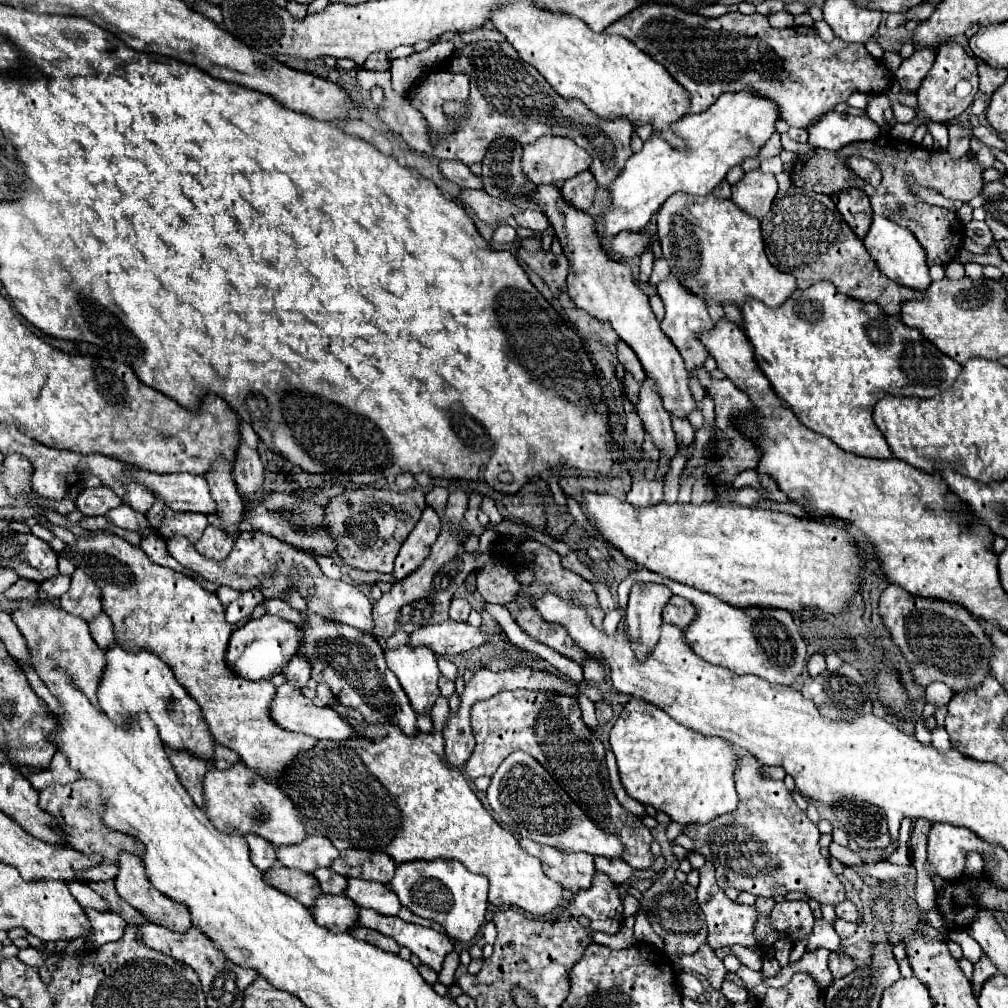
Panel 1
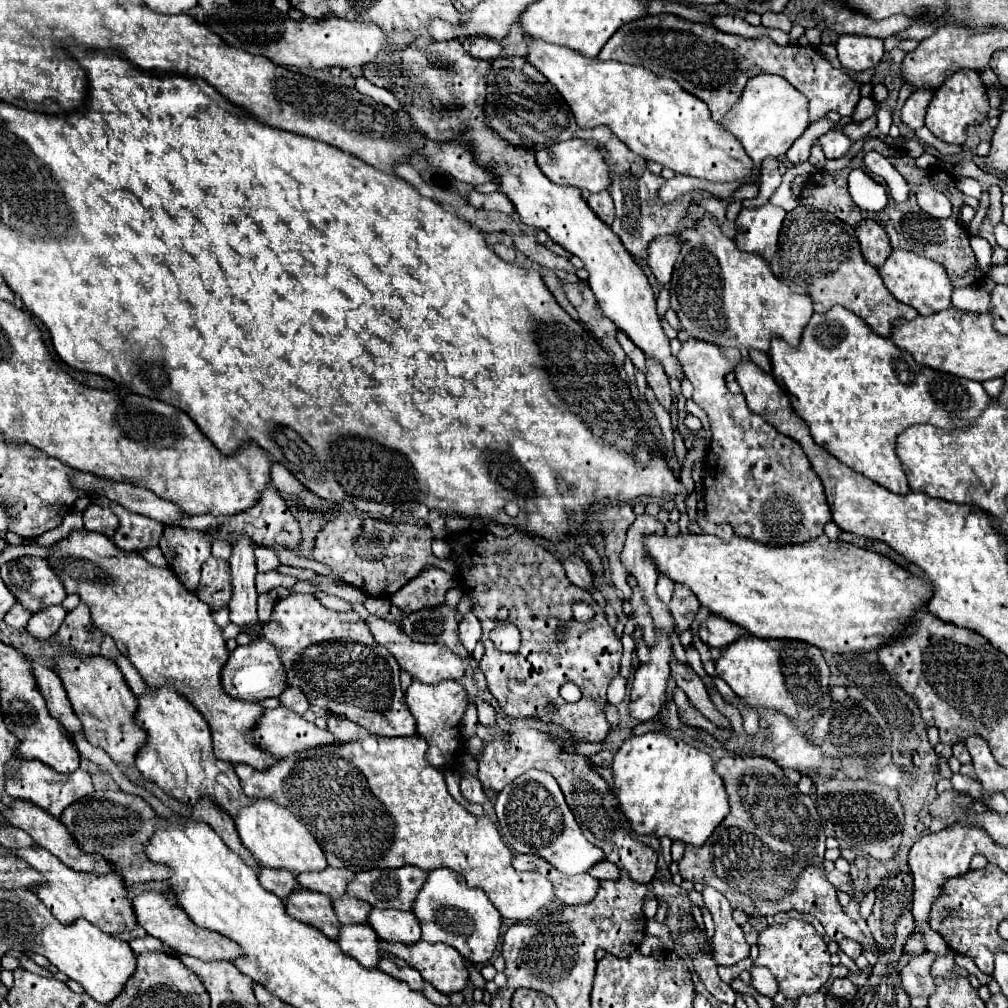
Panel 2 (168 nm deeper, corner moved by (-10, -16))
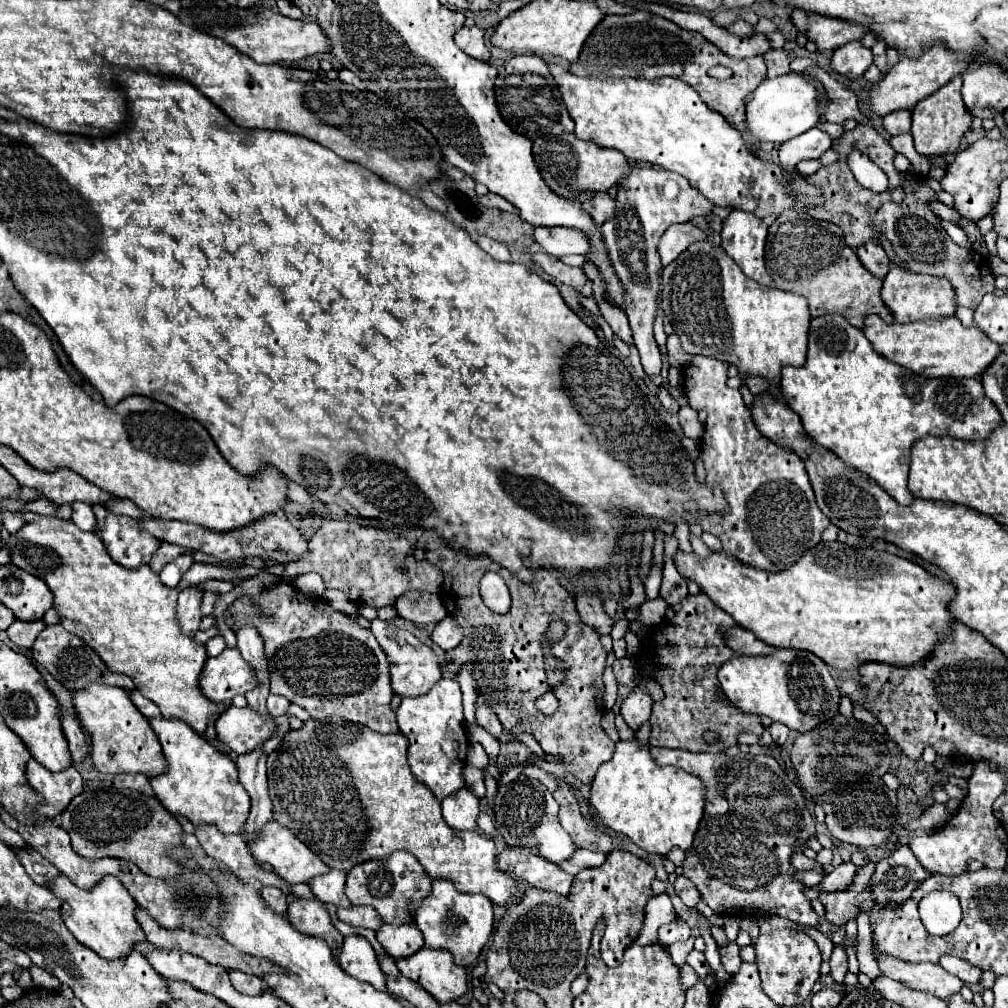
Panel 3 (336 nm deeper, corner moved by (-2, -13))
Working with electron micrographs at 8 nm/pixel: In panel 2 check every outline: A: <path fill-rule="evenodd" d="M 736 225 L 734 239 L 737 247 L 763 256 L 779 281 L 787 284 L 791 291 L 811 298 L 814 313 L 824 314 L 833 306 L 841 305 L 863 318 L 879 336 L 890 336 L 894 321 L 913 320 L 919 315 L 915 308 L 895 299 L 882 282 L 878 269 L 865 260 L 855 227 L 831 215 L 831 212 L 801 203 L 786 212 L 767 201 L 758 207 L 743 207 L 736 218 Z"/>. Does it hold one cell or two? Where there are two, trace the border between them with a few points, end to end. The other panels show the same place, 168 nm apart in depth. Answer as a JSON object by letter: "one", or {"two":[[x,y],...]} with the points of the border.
{"A":{"two":[[787,212],[778,232],[776,249],[769,260],[770,262]]}}

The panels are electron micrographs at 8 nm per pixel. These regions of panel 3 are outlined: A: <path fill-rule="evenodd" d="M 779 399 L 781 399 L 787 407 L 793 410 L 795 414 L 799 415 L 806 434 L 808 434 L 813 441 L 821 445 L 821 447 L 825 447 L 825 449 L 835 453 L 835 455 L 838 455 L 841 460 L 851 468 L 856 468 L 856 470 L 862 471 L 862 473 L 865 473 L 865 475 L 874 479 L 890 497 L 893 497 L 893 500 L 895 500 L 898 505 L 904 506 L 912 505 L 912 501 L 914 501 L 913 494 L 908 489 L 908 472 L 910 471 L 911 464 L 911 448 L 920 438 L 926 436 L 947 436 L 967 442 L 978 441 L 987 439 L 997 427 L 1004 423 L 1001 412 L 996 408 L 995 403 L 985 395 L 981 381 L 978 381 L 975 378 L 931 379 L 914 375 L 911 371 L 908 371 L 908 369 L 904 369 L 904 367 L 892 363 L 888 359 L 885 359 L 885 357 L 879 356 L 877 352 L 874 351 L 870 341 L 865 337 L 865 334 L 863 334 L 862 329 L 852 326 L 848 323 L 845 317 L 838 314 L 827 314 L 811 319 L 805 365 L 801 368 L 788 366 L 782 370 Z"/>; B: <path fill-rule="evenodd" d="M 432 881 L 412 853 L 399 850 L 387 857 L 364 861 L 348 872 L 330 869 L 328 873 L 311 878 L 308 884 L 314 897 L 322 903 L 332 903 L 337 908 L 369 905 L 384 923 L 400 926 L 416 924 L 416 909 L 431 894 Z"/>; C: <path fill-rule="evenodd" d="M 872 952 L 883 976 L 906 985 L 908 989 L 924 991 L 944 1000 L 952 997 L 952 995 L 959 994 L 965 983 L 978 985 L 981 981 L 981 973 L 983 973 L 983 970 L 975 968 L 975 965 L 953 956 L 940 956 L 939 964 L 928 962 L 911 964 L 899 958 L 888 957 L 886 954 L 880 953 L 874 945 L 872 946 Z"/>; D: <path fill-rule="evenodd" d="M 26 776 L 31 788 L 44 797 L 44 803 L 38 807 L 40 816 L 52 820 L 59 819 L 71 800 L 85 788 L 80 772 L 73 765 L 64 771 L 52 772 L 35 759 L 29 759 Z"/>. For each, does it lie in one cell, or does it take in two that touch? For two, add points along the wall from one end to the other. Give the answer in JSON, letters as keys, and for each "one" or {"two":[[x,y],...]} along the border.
{"A":"one","B":{"two":[[347,872],[344,882],[344,894],[352,904]]},"C":{"two":[[937,964],[940,964],[948,972],[955,974],[964,983]]},"D":"one"}

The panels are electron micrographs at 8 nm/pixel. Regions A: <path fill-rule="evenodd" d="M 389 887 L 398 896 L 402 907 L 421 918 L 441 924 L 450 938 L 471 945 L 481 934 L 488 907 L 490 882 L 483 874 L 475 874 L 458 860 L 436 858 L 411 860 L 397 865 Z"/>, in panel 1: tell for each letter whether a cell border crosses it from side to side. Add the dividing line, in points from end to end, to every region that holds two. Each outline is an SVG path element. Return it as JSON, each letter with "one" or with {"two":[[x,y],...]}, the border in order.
{"A":"one"}

